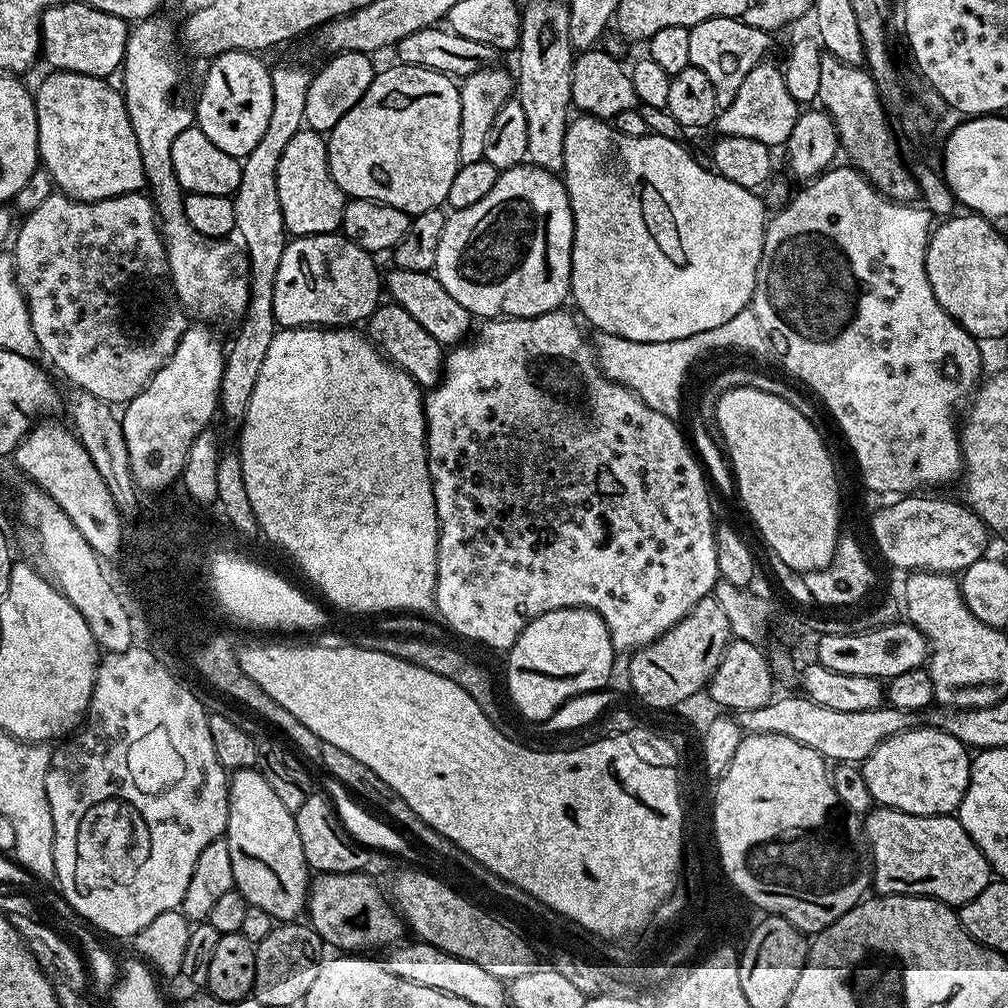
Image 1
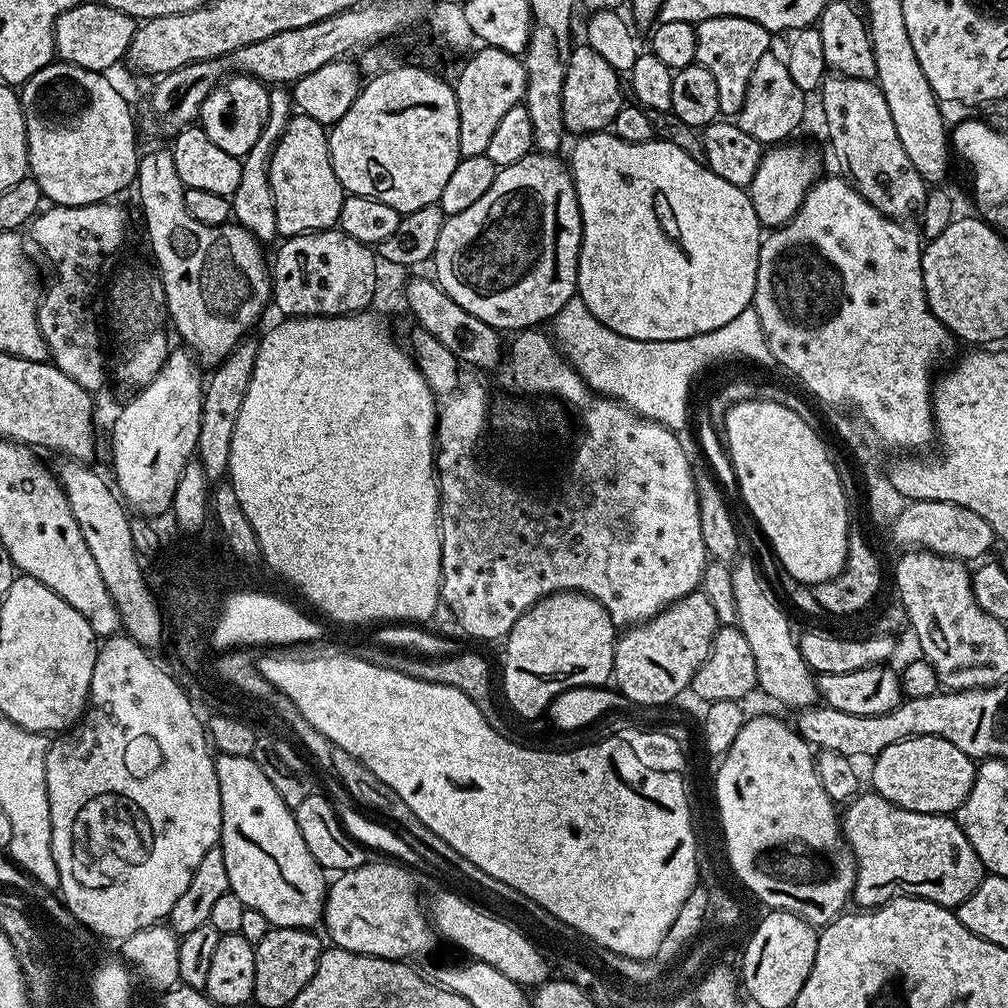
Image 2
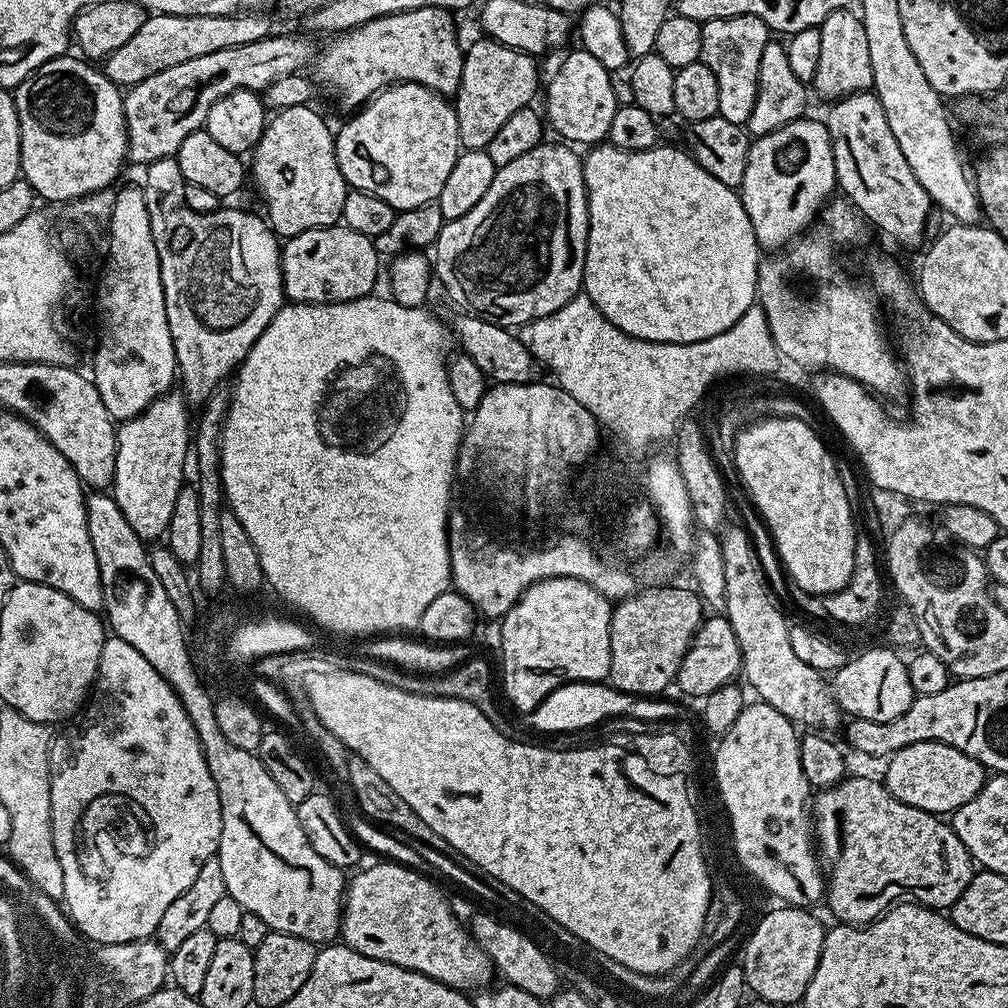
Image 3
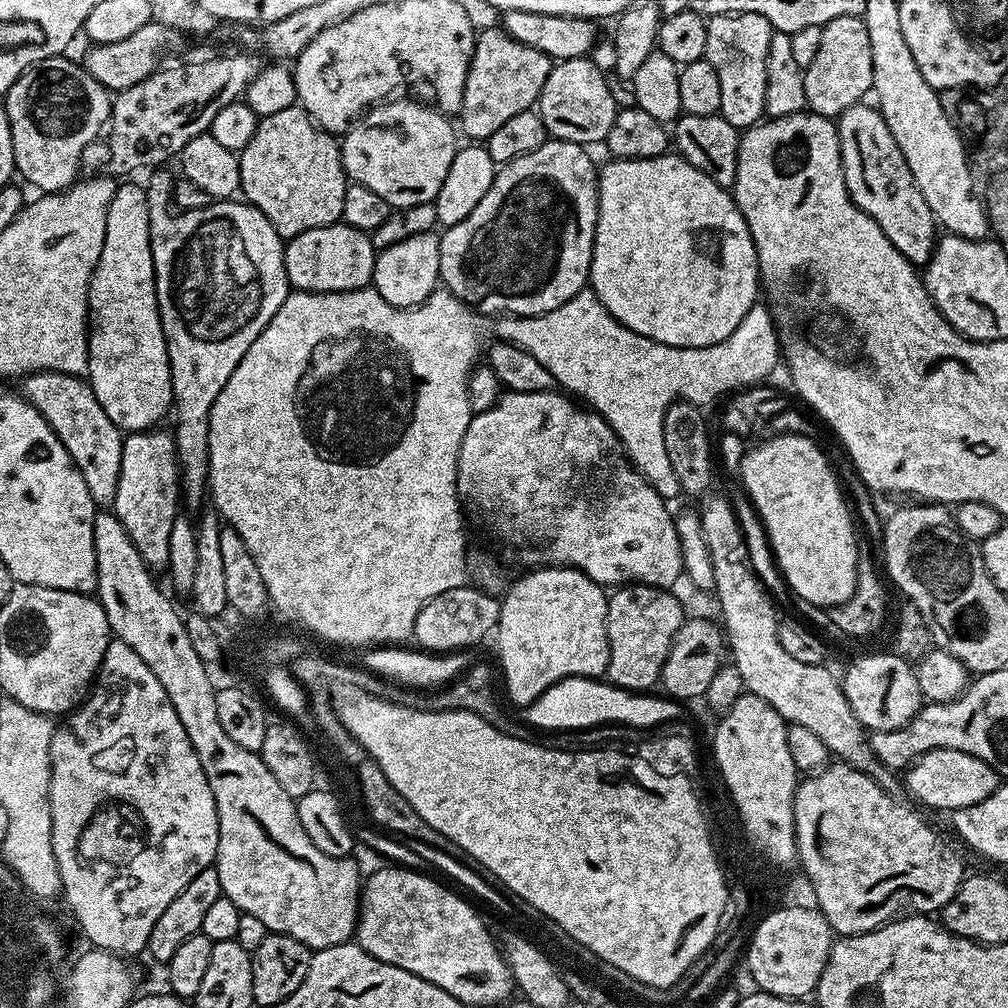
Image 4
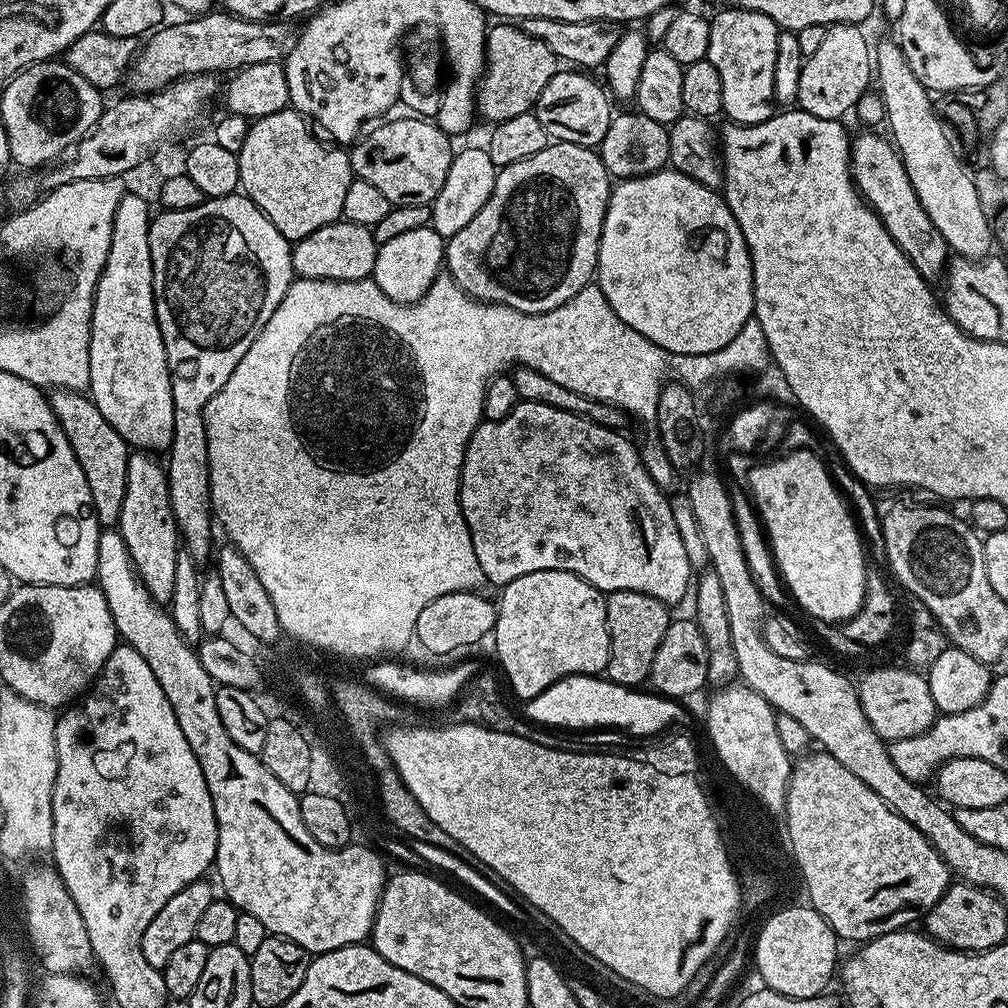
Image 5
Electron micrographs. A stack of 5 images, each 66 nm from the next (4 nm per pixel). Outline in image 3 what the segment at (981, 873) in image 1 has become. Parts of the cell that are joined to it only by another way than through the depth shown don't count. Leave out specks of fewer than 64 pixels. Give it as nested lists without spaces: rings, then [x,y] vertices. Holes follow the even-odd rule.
[[[849,775],[847,778],[833,784],[831,788],[817,791],[810,804],[810,815],[814,821],[814,840],[818,845],[819,855],[827,868],[826,905],[828,904],[829,910],[837,916],[835,919],[841,924],[855,924],[857,926],[871,924],[872,921],[880,919],[897,902],[904,901],[915,902],[924,905],[926,908],[935,908],[937,910],[951,909],[952,903],[962,894],[962,890],[966,890],[966,886],[970,886],[974,875],[972,855],[968,853],[966,846],[962,846],[962,838],[958,838],[958,834],[953,830],[951,823],[944,821],[943,824],[940,821],[943,819],[939,815],[926,810],[918,810],[914,806],[894,798],[888,793],[888,789],[884,787],[879,779],[871,780],[868,776],[851,776]]]

